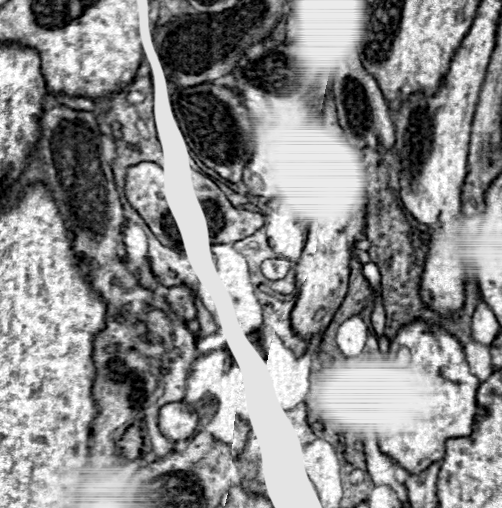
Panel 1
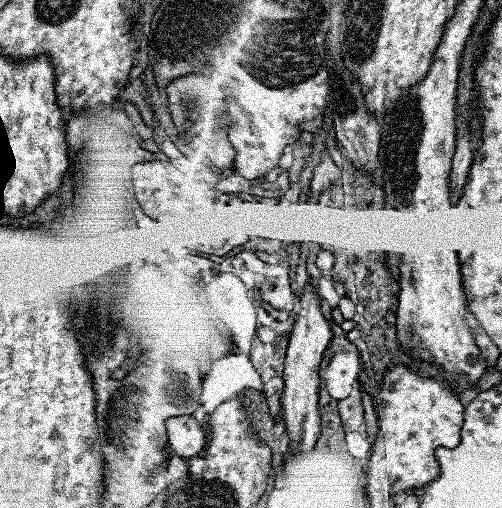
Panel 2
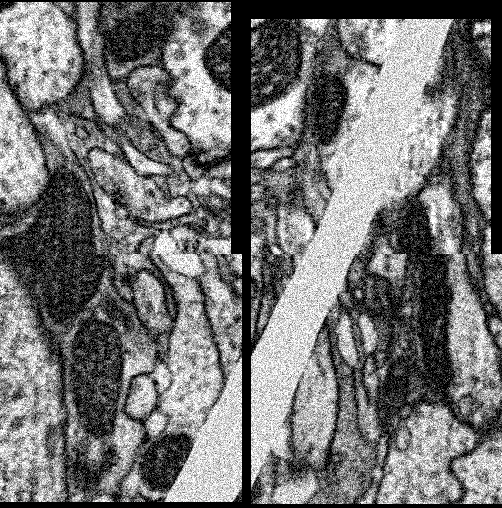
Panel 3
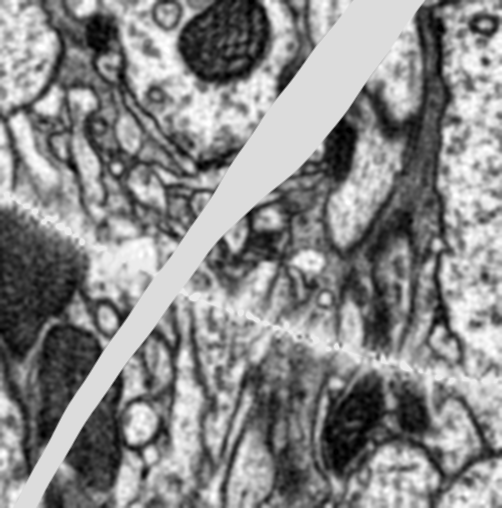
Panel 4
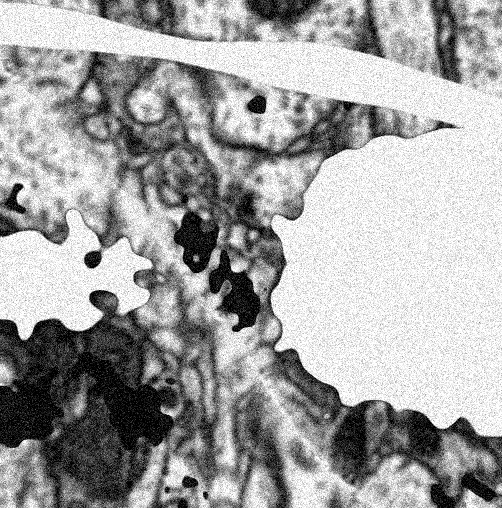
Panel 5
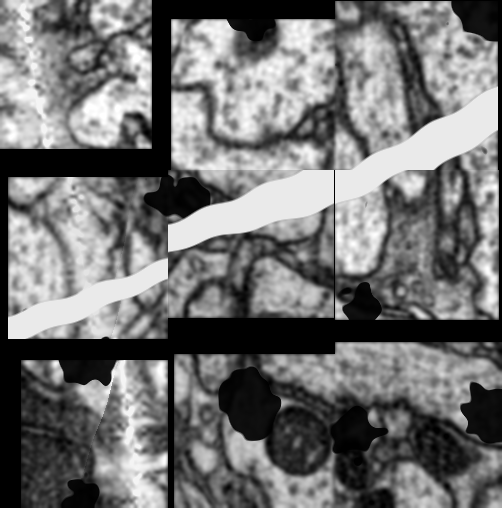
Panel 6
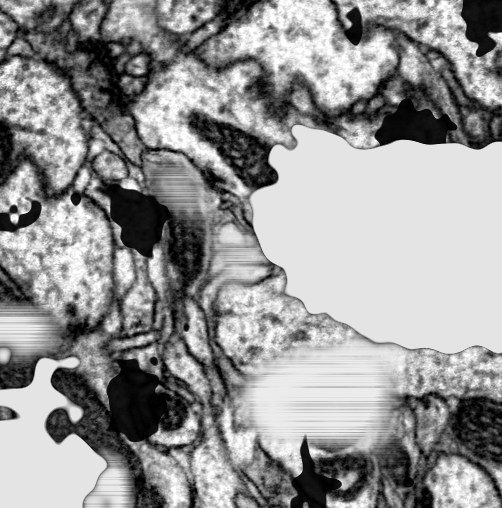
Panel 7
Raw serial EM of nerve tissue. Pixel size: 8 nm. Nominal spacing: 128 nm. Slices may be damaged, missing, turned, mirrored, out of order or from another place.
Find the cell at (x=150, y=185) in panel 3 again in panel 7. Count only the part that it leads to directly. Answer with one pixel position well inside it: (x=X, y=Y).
(x=109, y=167)

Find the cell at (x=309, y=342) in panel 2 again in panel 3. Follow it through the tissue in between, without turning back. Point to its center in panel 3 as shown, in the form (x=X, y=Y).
(x=316, y=410)

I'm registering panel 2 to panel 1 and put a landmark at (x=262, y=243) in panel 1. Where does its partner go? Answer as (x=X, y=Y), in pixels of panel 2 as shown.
(x=256, y=257)

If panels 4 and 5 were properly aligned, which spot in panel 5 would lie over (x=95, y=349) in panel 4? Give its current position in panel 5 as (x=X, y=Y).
(x=145, y=348)

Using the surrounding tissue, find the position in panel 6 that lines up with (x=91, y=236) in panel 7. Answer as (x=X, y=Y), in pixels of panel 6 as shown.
(x=50, y=276)

